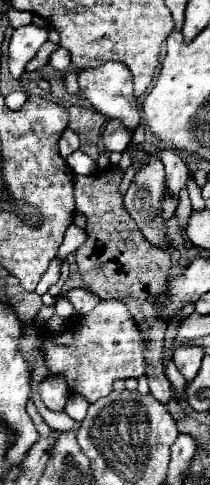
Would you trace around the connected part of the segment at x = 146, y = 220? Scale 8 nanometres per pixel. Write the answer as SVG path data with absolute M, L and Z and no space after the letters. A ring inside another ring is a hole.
M132 145L128 147L128 153L132 157L132 165L140 165L140 169L134 175L134 181L130 183L126 195L124 195L124 205L130 213L130 217L136 221L138 229L144 233L146 239L150 239L152 245L168 249L168 235L166 235L166 223L158 217L158 207L162 199L162 189L164 189L164 165L156 155L150 155L142 149L134 149Z

